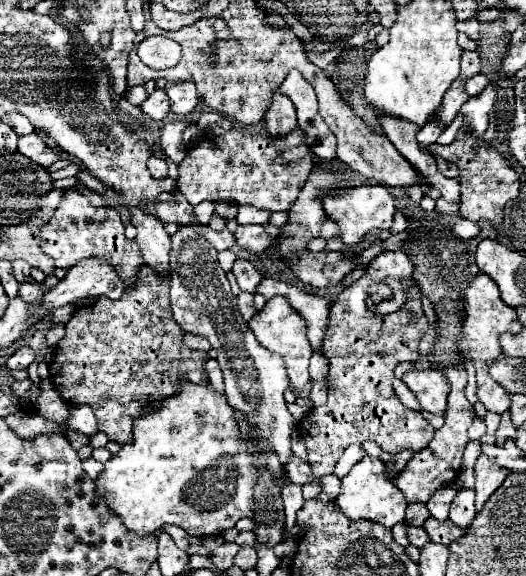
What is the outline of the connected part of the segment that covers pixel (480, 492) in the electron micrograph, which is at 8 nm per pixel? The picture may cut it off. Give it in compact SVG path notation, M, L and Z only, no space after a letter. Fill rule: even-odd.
M484 454L476 460L476 510L484 506L484 502L494 494L494 490L504 482L508 470L492 464Z

